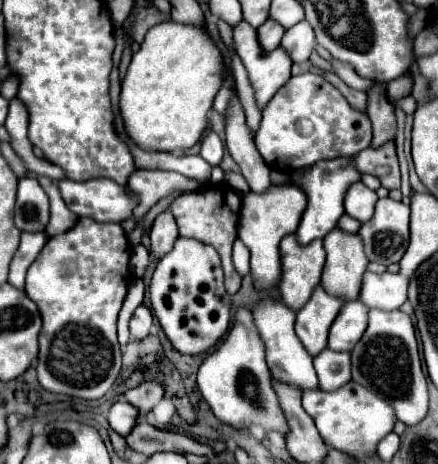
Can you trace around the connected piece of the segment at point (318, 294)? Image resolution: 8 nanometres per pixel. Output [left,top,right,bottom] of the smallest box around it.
[295,286,343,356]

